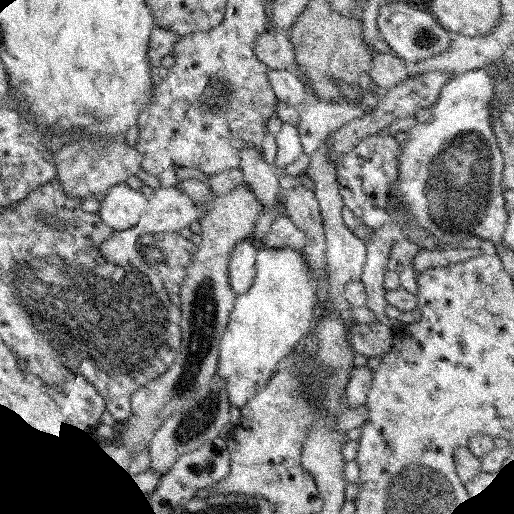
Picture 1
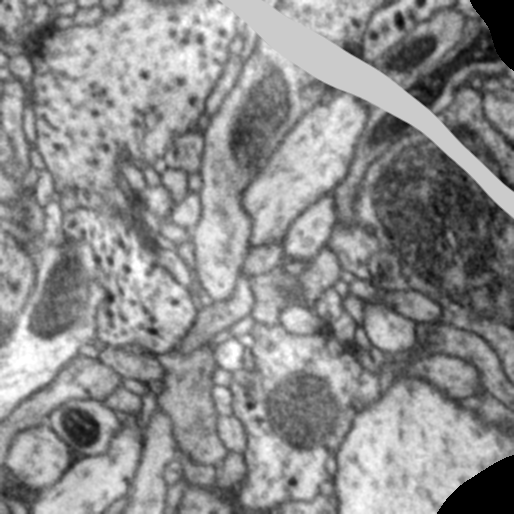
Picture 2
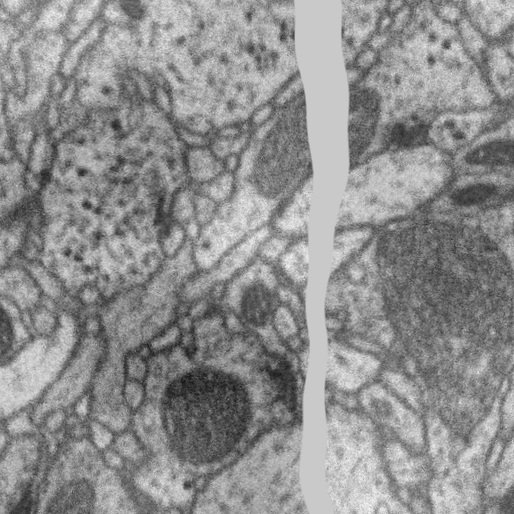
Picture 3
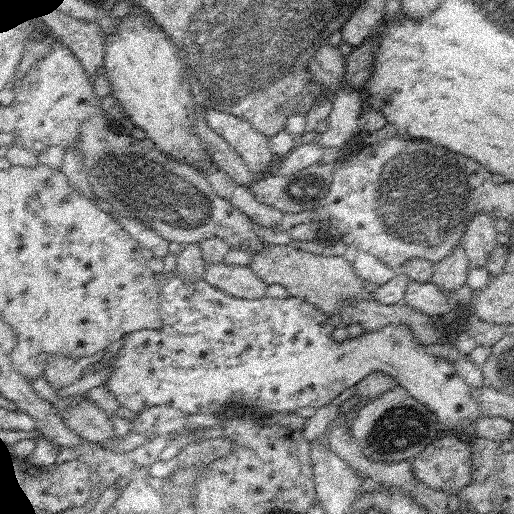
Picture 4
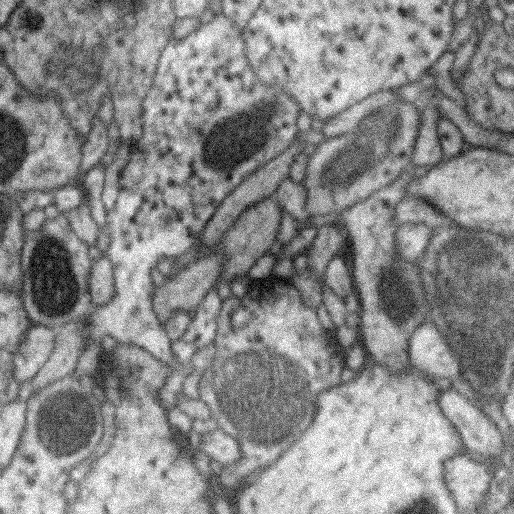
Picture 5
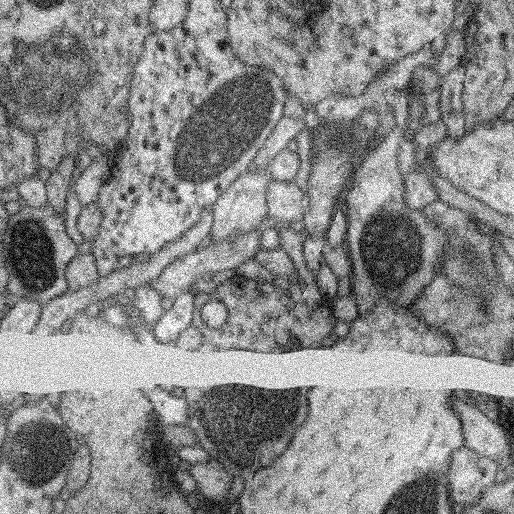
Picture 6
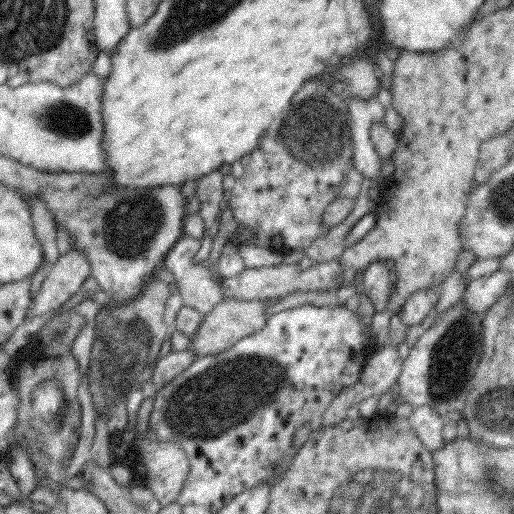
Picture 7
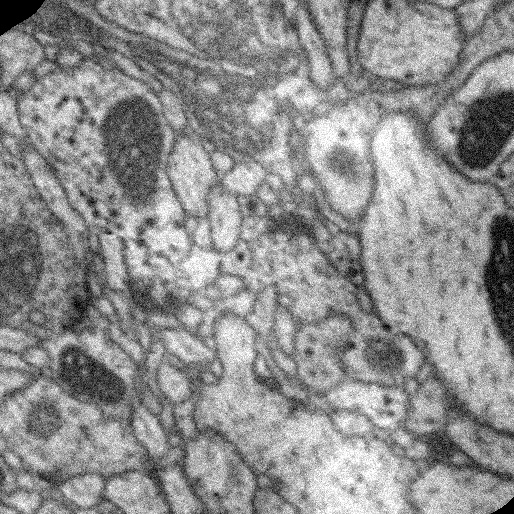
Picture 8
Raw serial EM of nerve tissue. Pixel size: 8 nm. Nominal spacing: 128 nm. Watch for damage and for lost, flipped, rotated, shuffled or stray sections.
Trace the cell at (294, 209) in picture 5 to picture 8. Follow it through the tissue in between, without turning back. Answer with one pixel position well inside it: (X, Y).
(245, 178)

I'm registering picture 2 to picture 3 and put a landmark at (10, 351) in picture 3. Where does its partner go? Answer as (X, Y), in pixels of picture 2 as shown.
(100, 431)

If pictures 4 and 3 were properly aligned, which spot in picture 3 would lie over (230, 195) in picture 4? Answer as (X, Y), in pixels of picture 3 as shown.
(272, 224)

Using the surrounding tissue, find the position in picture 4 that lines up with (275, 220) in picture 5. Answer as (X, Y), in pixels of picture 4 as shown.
(250, 246)

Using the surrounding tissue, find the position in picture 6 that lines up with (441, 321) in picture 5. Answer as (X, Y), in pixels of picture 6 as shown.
(430, 286)

